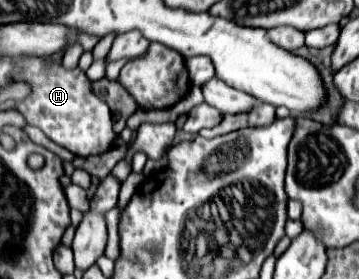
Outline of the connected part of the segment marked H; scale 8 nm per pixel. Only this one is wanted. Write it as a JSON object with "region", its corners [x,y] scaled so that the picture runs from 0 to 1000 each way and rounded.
{"region":[[[111,204],[50,219],[50,240],[61,240],[61,262],[45,262],[45,276],[89,305],[89,341],[50,369],[50,398],[72,419],[78,448],[111,455],[128,491],[189,534],[206,563],[279,556],[318,527],[329,484],[312,462],[306,391],[256,333],[251,283],[228,247],[128,233]]]}

